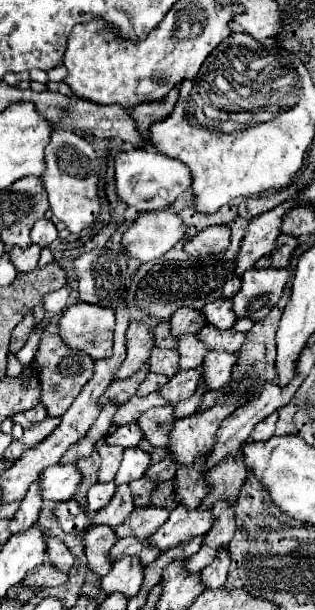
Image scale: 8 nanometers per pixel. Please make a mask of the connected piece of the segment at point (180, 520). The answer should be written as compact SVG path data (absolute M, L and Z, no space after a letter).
M182 505L178 509L174 509L168 517L168 521L152 535L148 537L148 543L154 545L160 553L186 543L198 535L208 533L208 529L212 527L212 513L210 511L192 511L188 513Z

